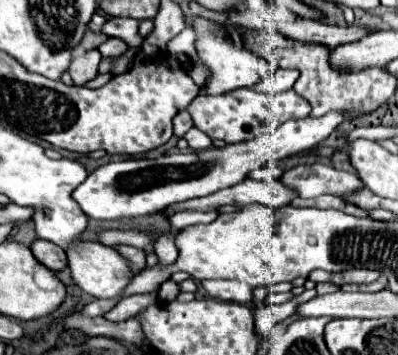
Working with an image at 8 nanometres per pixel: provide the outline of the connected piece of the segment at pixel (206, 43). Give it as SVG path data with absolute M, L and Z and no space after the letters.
M195 17L193 19L193 29L197 33L197 53L201 57L201 61L213 71L211 81L205 85L205 95L223 95L225 91L233 91L233 89L241 89L241 87L253 87L255 83L259 83L261 77L265 77L269 71L273 71L273 65L267 63L263 57L257 57L251 51L245 51L237 45L237 41L233 37L215 37L215 23L213 21L205 21L203 17Z

